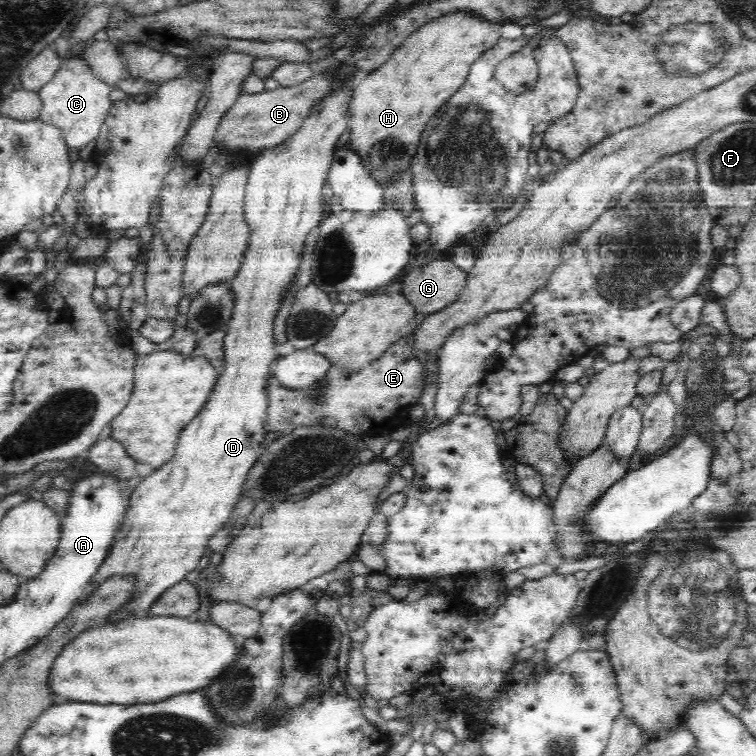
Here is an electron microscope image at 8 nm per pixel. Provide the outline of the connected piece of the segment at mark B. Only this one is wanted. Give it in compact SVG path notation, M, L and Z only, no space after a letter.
M322 76L306 80L291 87L278 87L260 94L243 93L219 120L212 146L220 150L265 150L285 141L307 118L312 106L325 97L330 84Z

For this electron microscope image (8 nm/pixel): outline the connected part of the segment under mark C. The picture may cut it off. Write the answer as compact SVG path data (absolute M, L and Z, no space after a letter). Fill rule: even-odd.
M70 58L60 65L54 78L38 94L43 103L39 119L61 128L68 148L77 150L96 140L117 95L114 87L98 79L80 58Z

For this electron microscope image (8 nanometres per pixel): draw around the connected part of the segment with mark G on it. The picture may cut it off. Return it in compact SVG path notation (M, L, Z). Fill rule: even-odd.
M449 259L432 260L406 276L402 294L418 313L438 313L458 300L468 275Z

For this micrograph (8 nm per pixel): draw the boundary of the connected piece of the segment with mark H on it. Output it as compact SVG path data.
M454 10L416 29L381 68L365 74L362 83L354 89L349 107L350 138L347 144L360 153L366 169L382 184L382 188L398 180L402 172L410 168L422 131L434 114L466 83L472 64L482 53L497 46L502 39L501 27L502 23L487 21L472 10Z

